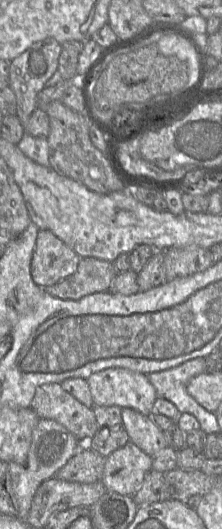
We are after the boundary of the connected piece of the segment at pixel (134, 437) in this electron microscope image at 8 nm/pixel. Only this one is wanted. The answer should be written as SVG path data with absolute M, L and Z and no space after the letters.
M122 408L121 417L129 440L147 455L154 457L168 447L163 431L149 416L131 408Z

